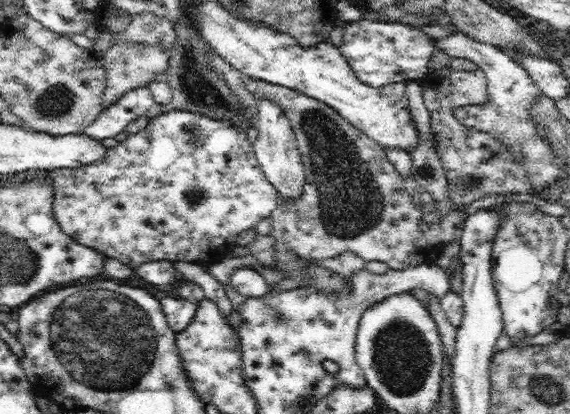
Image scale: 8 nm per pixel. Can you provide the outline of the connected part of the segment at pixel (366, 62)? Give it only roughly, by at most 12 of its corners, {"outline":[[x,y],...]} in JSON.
{"outline":[[402,22],[344,27],[340,53],[373,88],[420,81],[434,39]]}

